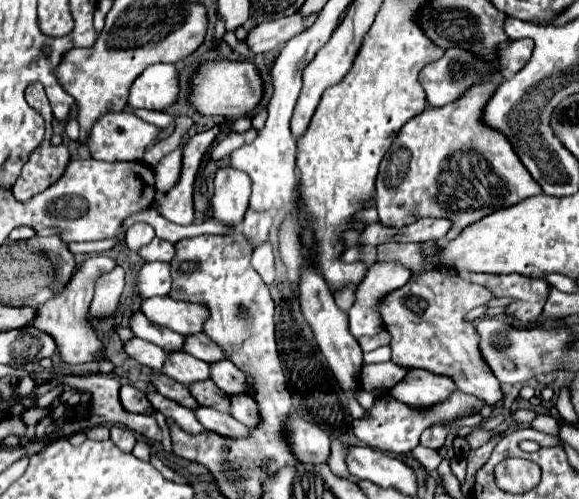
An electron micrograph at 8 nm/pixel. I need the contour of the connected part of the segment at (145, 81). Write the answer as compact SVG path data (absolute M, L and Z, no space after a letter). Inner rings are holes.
M157 63L147 67L129 89L129 107L165 111L177 101L177 67Z

